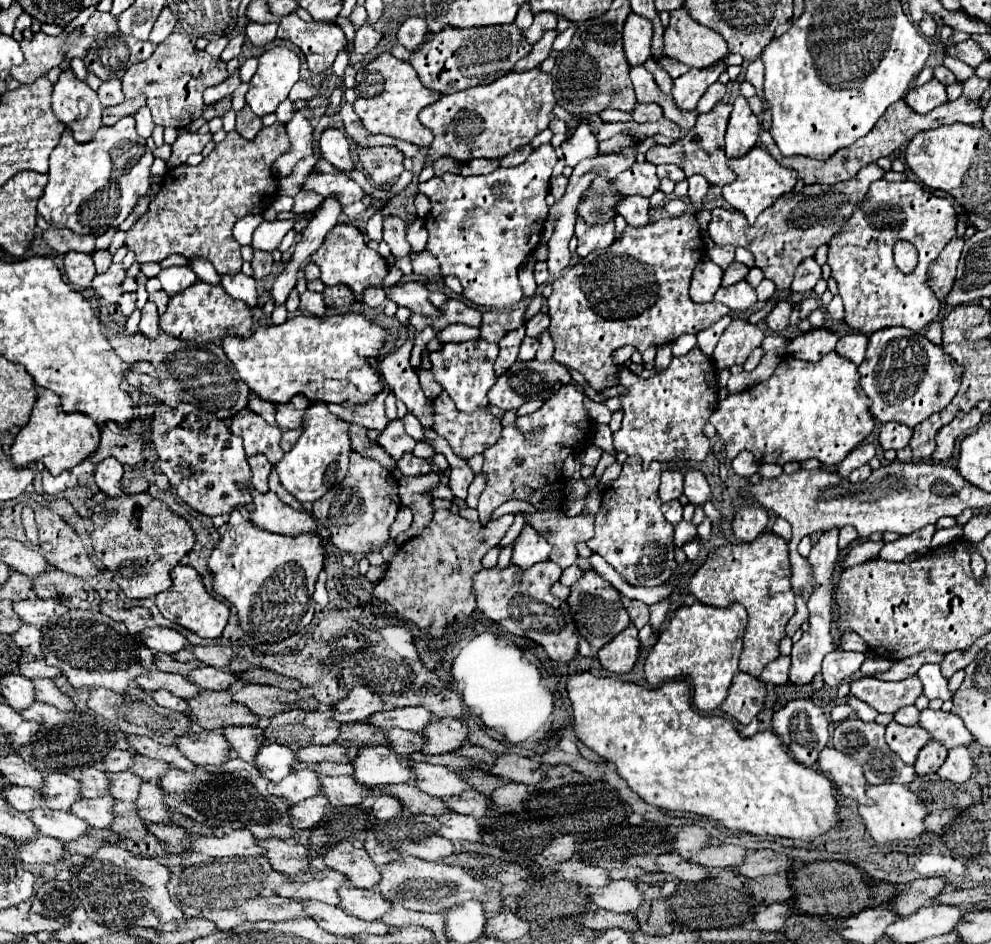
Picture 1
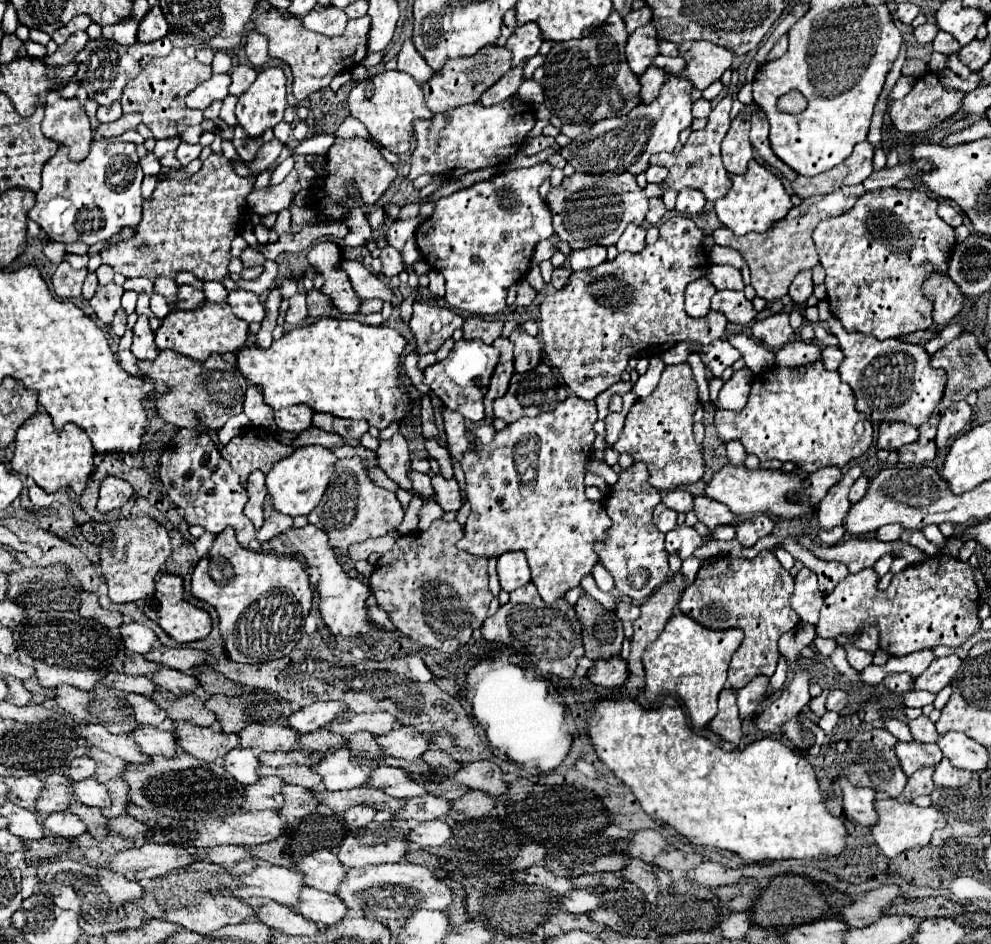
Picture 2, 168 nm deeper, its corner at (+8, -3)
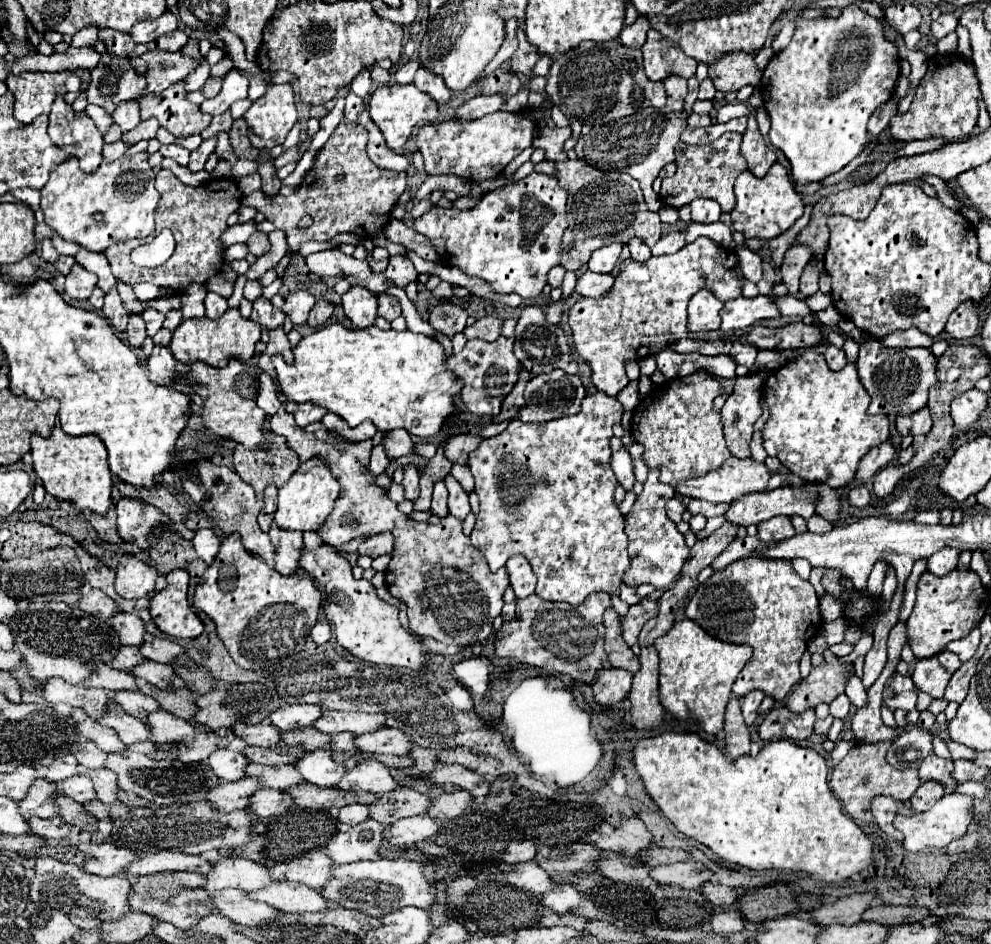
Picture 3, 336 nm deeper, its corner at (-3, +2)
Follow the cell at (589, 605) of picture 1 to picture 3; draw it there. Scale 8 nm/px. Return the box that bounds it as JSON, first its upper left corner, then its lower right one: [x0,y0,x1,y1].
[605,608,639,672]

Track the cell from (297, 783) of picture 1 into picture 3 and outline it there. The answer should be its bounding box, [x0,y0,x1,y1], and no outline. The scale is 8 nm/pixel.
[207,776,261,812]

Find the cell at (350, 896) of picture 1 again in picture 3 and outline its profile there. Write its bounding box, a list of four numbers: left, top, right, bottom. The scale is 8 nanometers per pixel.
[249,882,329,912]

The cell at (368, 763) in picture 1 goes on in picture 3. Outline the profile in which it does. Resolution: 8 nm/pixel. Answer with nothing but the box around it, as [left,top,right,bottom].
[295,750,347,786]

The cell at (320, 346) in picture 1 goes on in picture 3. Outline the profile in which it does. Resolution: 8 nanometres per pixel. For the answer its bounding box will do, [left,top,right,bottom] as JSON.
[271,324,459,438]

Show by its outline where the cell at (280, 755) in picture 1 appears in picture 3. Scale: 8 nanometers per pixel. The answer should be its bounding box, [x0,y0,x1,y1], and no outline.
[207,748,249,780]

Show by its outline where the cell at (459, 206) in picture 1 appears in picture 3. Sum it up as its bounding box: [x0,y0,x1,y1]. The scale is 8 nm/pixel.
[413,172,567,300]

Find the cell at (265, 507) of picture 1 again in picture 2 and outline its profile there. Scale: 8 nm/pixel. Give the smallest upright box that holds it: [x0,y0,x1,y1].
[266,525,376,647]

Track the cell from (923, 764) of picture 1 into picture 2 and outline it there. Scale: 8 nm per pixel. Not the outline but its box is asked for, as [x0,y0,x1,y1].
[904,767,934,801]

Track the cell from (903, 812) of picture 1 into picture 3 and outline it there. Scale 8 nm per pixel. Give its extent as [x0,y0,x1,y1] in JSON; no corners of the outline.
[895,794,973,852]

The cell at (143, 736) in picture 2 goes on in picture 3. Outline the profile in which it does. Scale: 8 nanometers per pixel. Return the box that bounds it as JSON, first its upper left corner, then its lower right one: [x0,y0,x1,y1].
[99,708,151,746]

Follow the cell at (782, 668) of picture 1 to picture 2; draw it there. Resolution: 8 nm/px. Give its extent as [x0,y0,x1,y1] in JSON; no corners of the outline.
[736,675,770,719]

